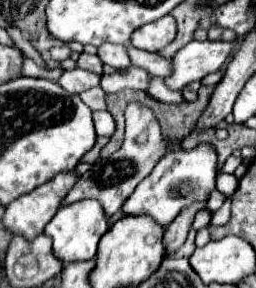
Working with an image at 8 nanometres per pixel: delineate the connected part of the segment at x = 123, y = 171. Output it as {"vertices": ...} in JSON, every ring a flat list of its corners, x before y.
{"vertices":[[129,103,125,109,125,121,127,121,125,141,121,145,121,149,115,155,111,155,109,159,97,161,87,173,83,173,79,177,79,181,75,183,75,187,69,191,69,195,65,197,65,201,63,201,65,205,91,197,91,199,97,199,103,205,105,215,111,217,121,209,123,201,135,191,137,183,141,183,153,171,155,163,169,151,179,149,179,145,171,145,171,143,167,143,167,139,163,139,161,127,149,107,143,107,141,103]]}

